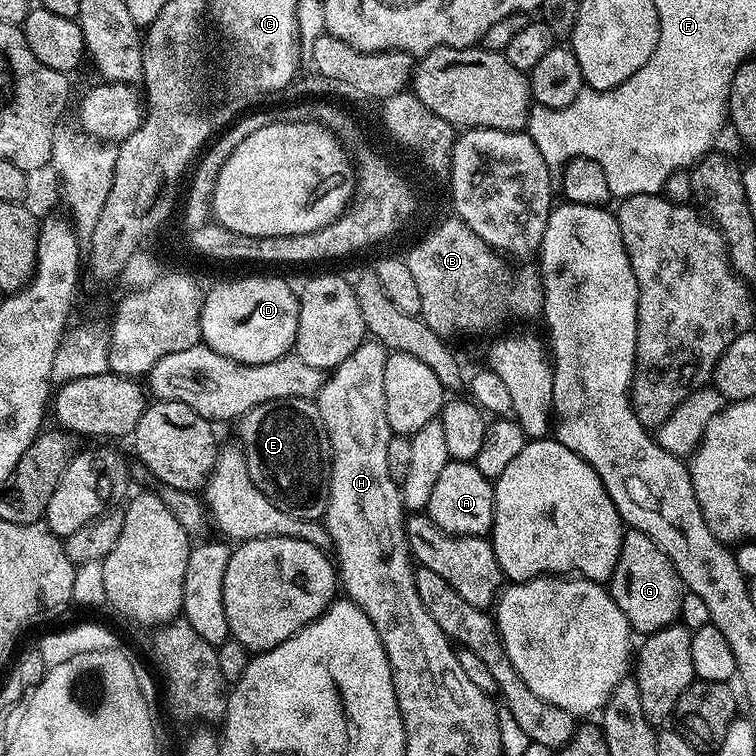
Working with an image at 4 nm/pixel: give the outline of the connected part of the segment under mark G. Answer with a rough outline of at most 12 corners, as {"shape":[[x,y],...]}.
{"shape":[[625,531],[610,591],[633,633],[679,621],[671,558]]}

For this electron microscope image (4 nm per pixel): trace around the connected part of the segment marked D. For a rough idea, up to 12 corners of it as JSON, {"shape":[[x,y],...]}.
{"shape":[[276,276],[204,292],[200,338],[239,364],[296,347],[300,301]]}

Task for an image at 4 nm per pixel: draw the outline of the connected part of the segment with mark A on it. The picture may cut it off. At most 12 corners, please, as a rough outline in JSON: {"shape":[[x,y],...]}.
{"shape":[[449,459],[426,514],[452,536],[487,537],[493,481]]}

